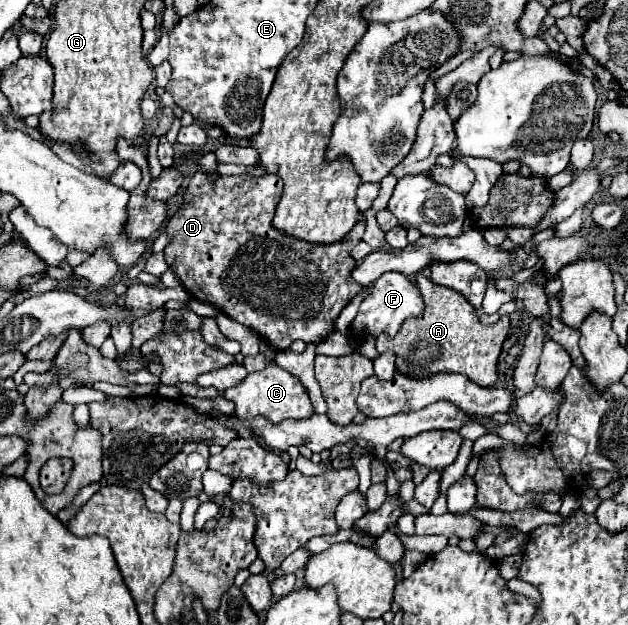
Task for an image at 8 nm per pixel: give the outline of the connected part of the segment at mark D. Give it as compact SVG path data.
M199 169L185 189L183 203L163 227L163 233L171 235L171 243L163 249L165 261L187 293L191 293L189 297L209 303L241 325L257 331L269 347L277 351L287 349L295 339L303 339L305 343L319 341L331 331L333 319L341 309L361 291L361 287L351 281L351 271L357 265L351 257L351 249L361 241L365 231L365 223L359 221L343 241L333 245L305 243L287 237L271 227L281 193L283 181L277 175L223 177L207 175Z

